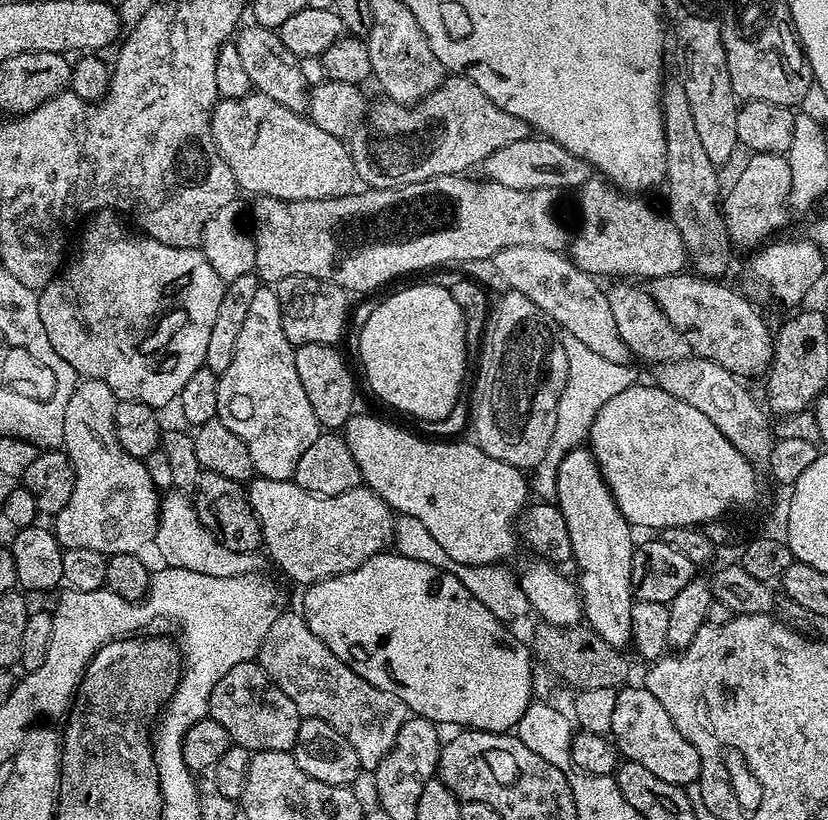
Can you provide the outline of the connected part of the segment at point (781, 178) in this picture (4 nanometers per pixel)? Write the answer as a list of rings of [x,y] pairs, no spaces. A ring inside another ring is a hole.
[[[757,152],[747,158],[749,160],[745,162],[744,169],[737,174],[732,189],[729,192],[727,189],[722,200],[724,225],[729,241],[737,249],[748,248],[751,244],[763,245],[769,238],[783,233],[780,231],[788,224],[788,212],[790,213],[792,202],[787,155]]]

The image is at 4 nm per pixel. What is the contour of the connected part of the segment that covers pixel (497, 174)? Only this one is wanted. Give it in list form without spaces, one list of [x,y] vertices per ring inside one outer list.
[[[530,134],[522,142],[510,142],[510,146],[502,146],[502,150],[494,150],[494,154],[484,160],[482,171],[493,184],[527,192],[547,188],[579,190],[594,176],[594,169],[587,160],[578,158],[578,154],[570,154],[570,150],[566,150],[566,146],[558,141],[541,138],[536,134]]]

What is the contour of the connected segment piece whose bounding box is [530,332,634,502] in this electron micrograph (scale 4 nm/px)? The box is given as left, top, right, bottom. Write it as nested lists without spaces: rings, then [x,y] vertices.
[[[564,332],[560,341],[566,350],[566,386],[562,386],[562,398],[558,398],[558,410],[554,418],[554,434],[550,438],[550,446],[546,450],[546,458],[538,462],[536,468],[530,472],[530,488],[536,492],[541,501],[548,502],[555,497],[558,486],[558,466],[562,466],[562,458],[570,454],[570,450],[581,447],[587,441],[590,430],[594,426],[594,418],[598,418],[598,410],[610,402],[610,398],[622,394],[634,383],[631,367],[628,364],[610,362],[607,358],[602,358],[602,354],[596,354],[590,350],[590,346],[578,342],[574,334]]]

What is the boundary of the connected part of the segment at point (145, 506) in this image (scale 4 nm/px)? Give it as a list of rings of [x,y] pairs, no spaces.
[[[81,379],[77,383],[74,394],[70,394],[70,402],[66,402],[66,418],[64,419],[63,451],[68,453],[74,466],[74,494],[70,494],[70,502],[62,506],[60,513],[54,518],[56,541],[61,548],[85,548],[98,550],[103,556],[127,552],[139,553],[153,543],[156,538],[156,527],[160,525],[161,493],[154,486],[150,474],[146,470],[143,459],[126,454],[118,442],[116,433],[116,405],[118,401],[110,386],[101,380]]]

